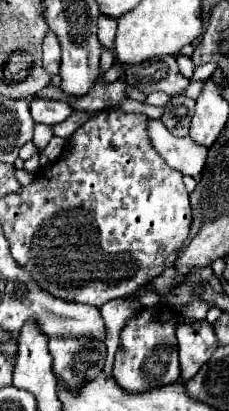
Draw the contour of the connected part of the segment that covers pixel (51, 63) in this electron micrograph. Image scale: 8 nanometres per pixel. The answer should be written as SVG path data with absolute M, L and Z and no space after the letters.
M48 31L44 43L42 43L42 51L44 51L44 71L48 75L58 75L60 71L60 45L56 41L56 35L52 31Z

